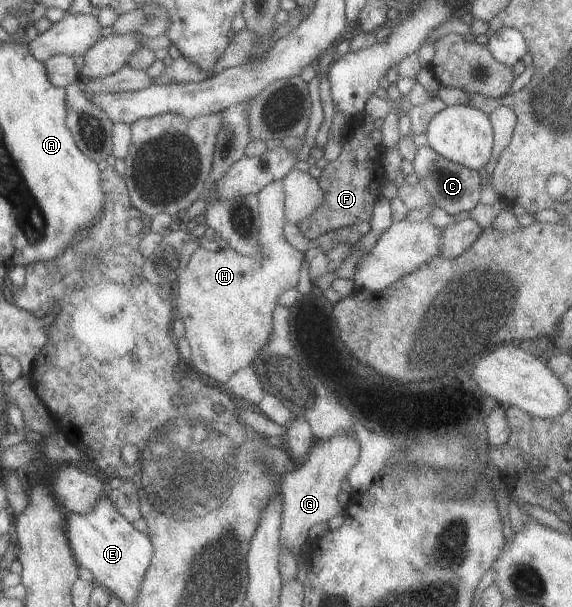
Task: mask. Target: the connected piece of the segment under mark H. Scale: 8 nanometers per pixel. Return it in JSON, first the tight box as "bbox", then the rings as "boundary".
{"bbox":[169,180,303,383],"boundary":[[[275,180],[274,182],[268,183],[259,193],[256,193],[256,198],[258,201],[258,217],[259,217],[259,231],[257,234],[257,247],[259,251],[255,255],[239,255],[235,251],[231,251],[229,247],[218,249],[217,251],[206,250],[203,247],[198,246],[195,251],[191,253],[187,263],[185,264],[185,269],[179,273],[179,277],[174,281],[173,285],[169,287],[173,296],[174,315],[181,317],[182,324],[184,325],[183,337],[187,339],[190,349],[190,361],[189,363],[199,371],[202,375],[206,375],[210,382],[217,381],[217,383],[225,383],[229,379],[230,375],[233,375],[238,369],[242,367],[249,366],[255,355],[259,353],[261,347],[267,346],[269,343],[269,337],[271,337],[271,313],[276,307],[277,297],[279,294],[287,291],[298,282],[299,269],[303,265],[303,253],[293,248],[281,235],[281,228],[283,227],[283,203],[284,195],[282,191],[282,183],[280,180]]]}

